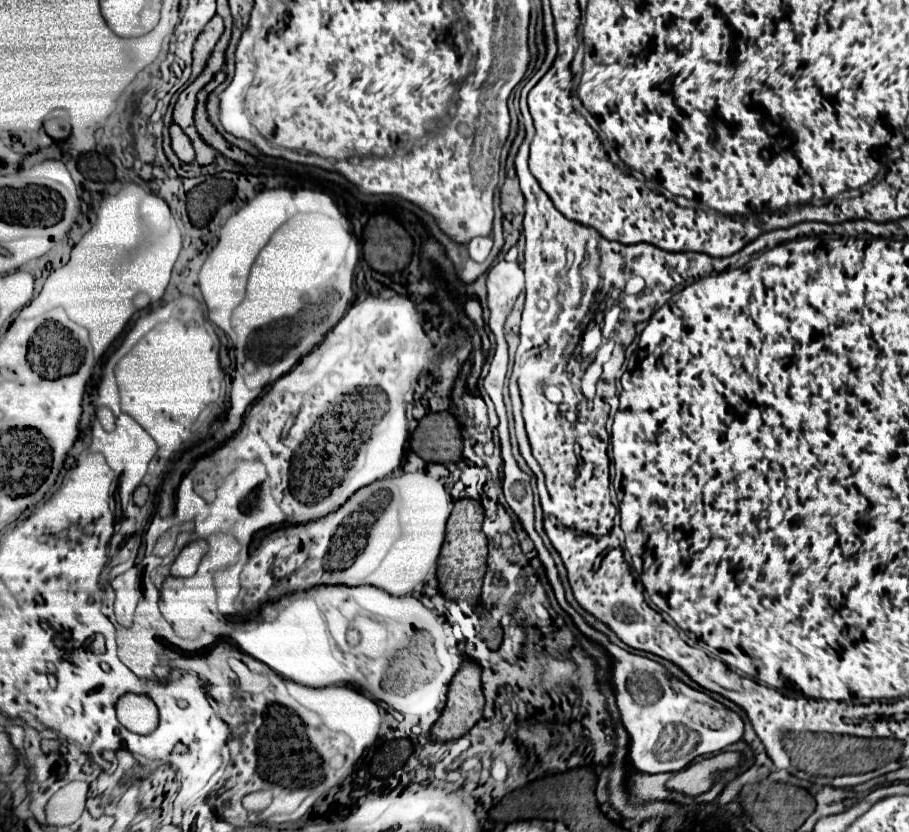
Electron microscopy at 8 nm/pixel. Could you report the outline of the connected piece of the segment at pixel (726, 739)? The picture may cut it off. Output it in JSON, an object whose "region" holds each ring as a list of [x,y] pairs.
{"region":[[[699,726],[699,756],[709,754],[709,752],[717,752],[723,750],[729,744],[735,744],[737,740],[741,740],[741,732],[743,730],[713,730],[713,728],[705,728]]]}

